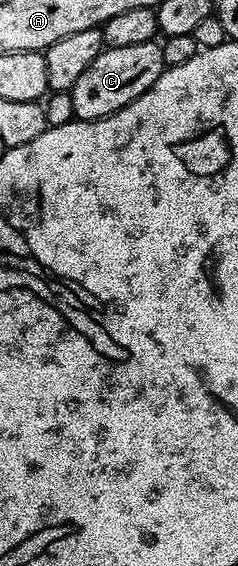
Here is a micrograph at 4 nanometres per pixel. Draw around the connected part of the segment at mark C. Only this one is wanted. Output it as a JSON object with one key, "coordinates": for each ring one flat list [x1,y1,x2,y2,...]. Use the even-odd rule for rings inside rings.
{"coordinates":[[157,40,143,44,127,44,127,48,110,46,102,49,101,54,95,56,91,64,87,64,87,72,83,72,83,76,75,80,72,90,68,91,74,119,90,122,114,114,116,110,121,110,139,96,143,96,143,92,147,92,147,88,151,88,151,84,159,80,165,68,161,42]]}

